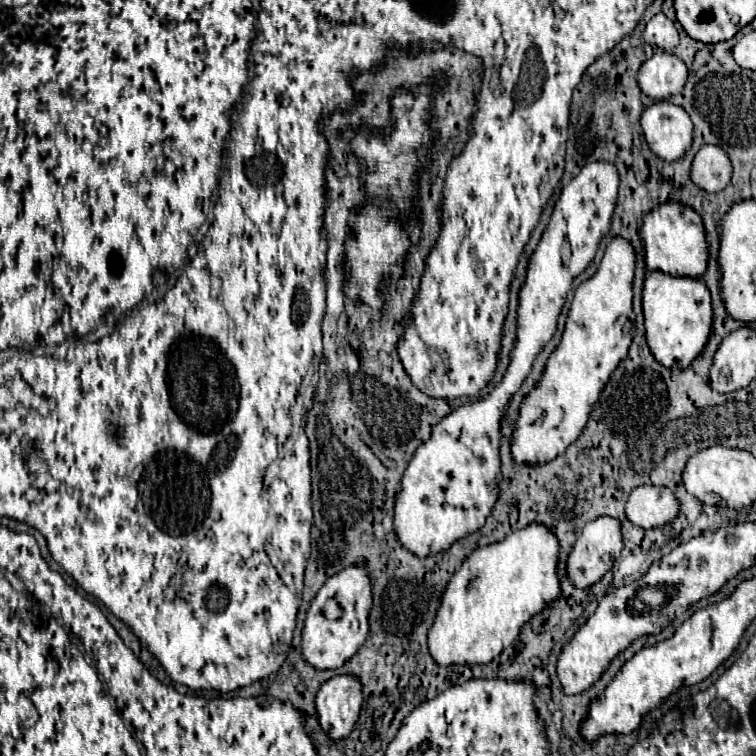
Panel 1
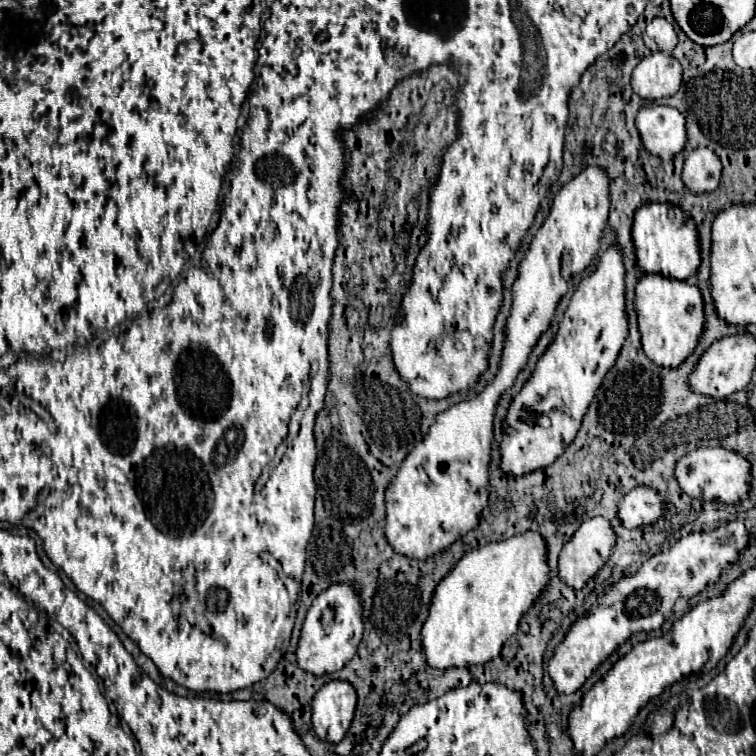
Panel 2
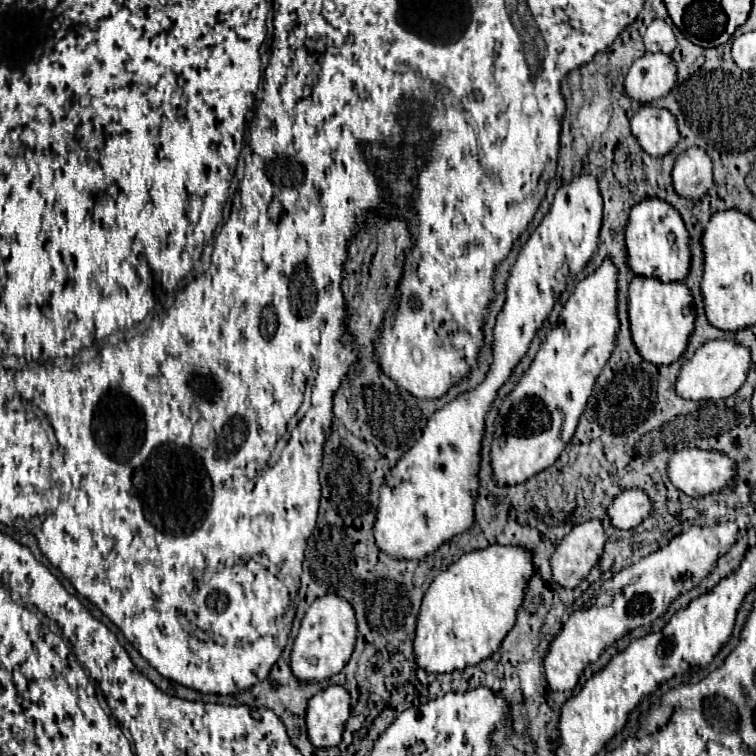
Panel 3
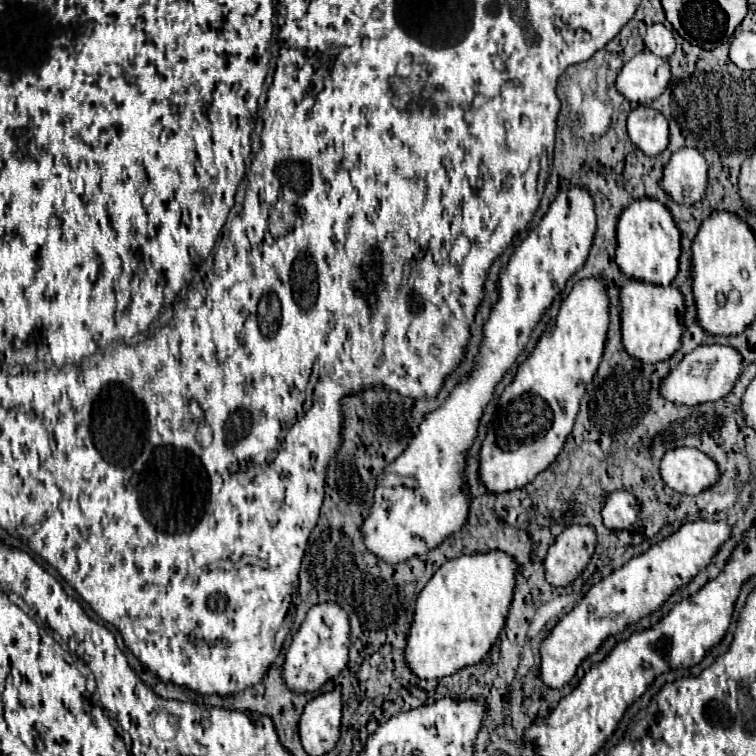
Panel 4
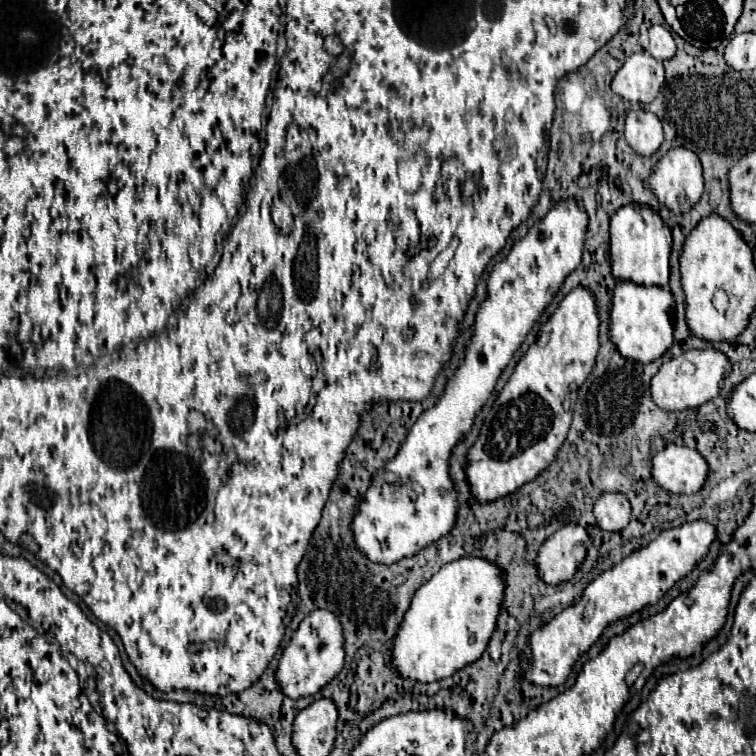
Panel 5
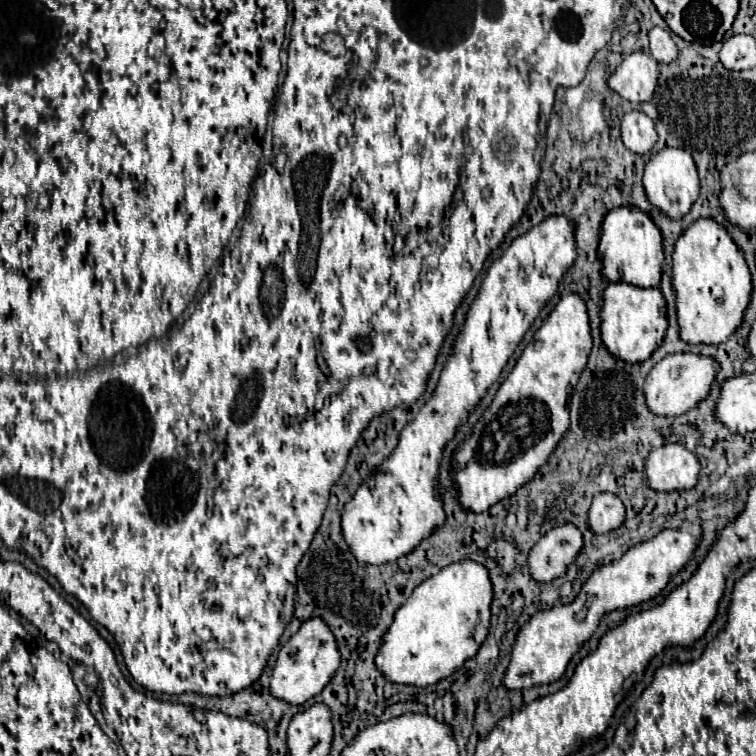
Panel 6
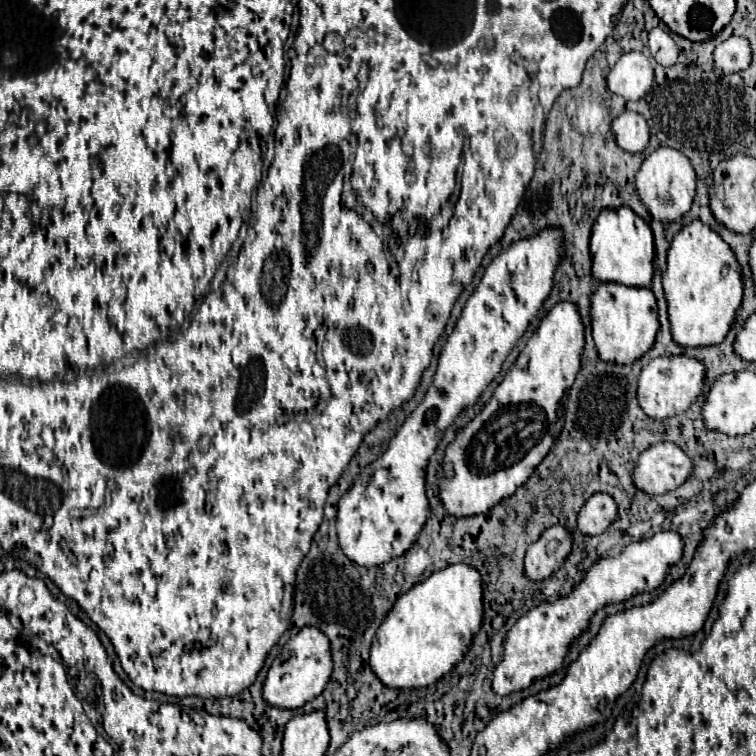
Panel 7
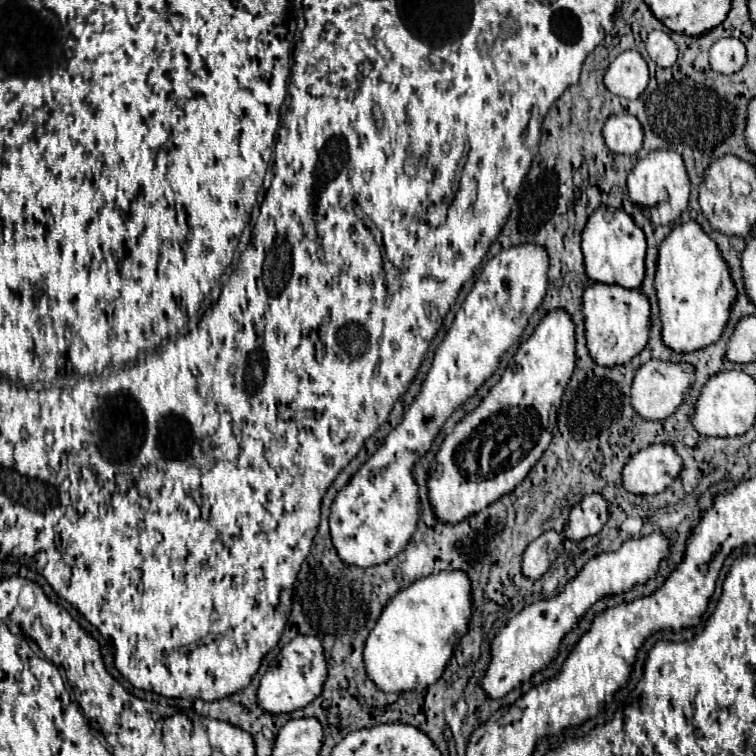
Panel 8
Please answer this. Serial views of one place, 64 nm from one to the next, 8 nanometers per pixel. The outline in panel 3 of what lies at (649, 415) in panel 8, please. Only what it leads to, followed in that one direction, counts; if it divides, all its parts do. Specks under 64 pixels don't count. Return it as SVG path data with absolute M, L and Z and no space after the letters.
M714 340L702 344L690 360L686 360L680 368L680 374L674 384L674 392L684 396L684 400L722 400L732 396L746 380L750 368L750 352L728 340Z

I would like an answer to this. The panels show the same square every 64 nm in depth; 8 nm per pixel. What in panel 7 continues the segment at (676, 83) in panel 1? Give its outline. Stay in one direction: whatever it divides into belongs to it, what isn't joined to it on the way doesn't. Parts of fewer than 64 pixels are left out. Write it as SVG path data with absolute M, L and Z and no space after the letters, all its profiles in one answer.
M626 52L606 76L608 90L626 98L640 100L648 94L654 80L650 60L642 52Z

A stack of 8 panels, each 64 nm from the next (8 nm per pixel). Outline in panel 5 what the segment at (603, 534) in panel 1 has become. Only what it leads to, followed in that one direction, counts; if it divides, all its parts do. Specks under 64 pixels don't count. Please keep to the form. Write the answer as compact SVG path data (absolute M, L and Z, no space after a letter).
M566 524L556 530L538 550L534 562L538 576L552 586L572 578L578 564L586 556L588 544L588 532L578 524Z

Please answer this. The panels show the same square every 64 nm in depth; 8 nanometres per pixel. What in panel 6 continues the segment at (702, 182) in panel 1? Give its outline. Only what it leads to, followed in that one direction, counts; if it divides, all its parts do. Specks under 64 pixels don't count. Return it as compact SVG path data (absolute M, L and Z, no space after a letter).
M664 148L652 154L652 158L644 166L642 184L644 184L644 192L650 204L656 206L664 216L672 220L682 220L682 216L690 212L700 192L696 164L686 150L678 150L678 148Z

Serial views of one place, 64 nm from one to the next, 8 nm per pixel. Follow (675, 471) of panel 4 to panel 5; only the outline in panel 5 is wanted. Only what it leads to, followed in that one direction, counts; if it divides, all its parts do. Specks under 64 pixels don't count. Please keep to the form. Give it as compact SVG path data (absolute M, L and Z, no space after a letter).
M668 444L652 458L652 478L674 494L694 494L708 476L706 460L692 448Z

